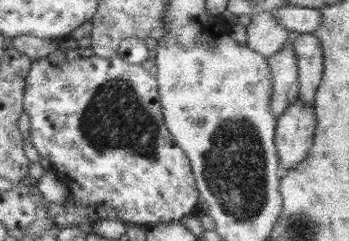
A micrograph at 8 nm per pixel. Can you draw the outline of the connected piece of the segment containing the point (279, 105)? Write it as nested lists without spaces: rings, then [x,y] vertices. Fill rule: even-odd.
[[[282,48],[267,58],[271,68],[271,114],[277,119],[287,110],[287,106],[295,104],[299,96],[299,68],[297,56],[292,48]]]

